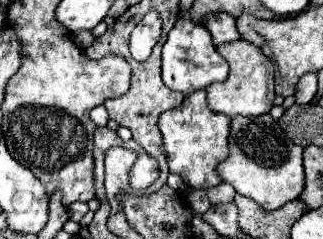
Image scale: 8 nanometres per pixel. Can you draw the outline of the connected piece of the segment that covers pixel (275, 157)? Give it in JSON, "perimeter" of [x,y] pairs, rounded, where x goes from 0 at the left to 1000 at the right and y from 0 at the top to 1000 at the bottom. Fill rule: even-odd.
{"perimeter":[[[814,477],[802,494],[721,494],[709,628],[709,661],[672,695],[678,736],[740,812],[789,837],[808,870],[845,887],[938,803],[938,619],[907,603],[833,477]]]}

